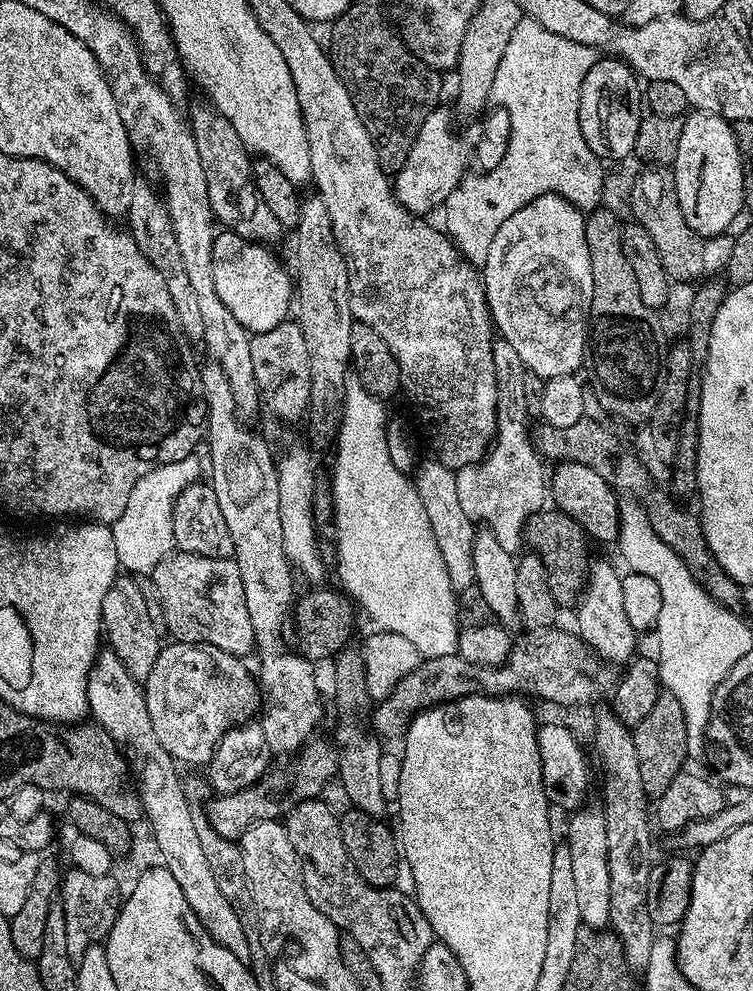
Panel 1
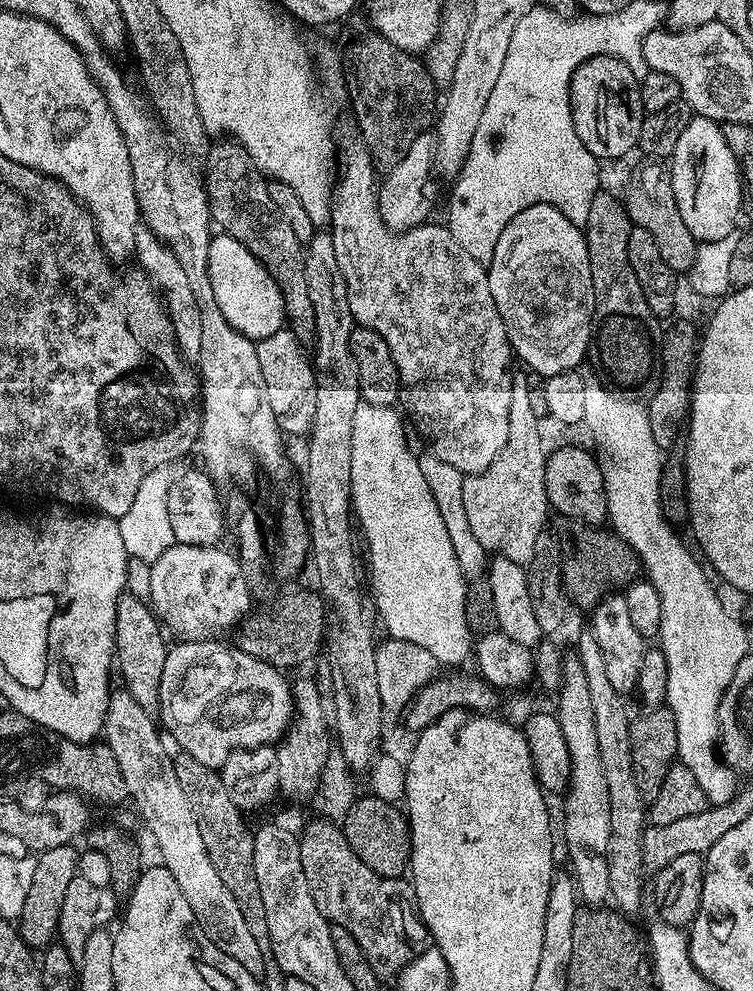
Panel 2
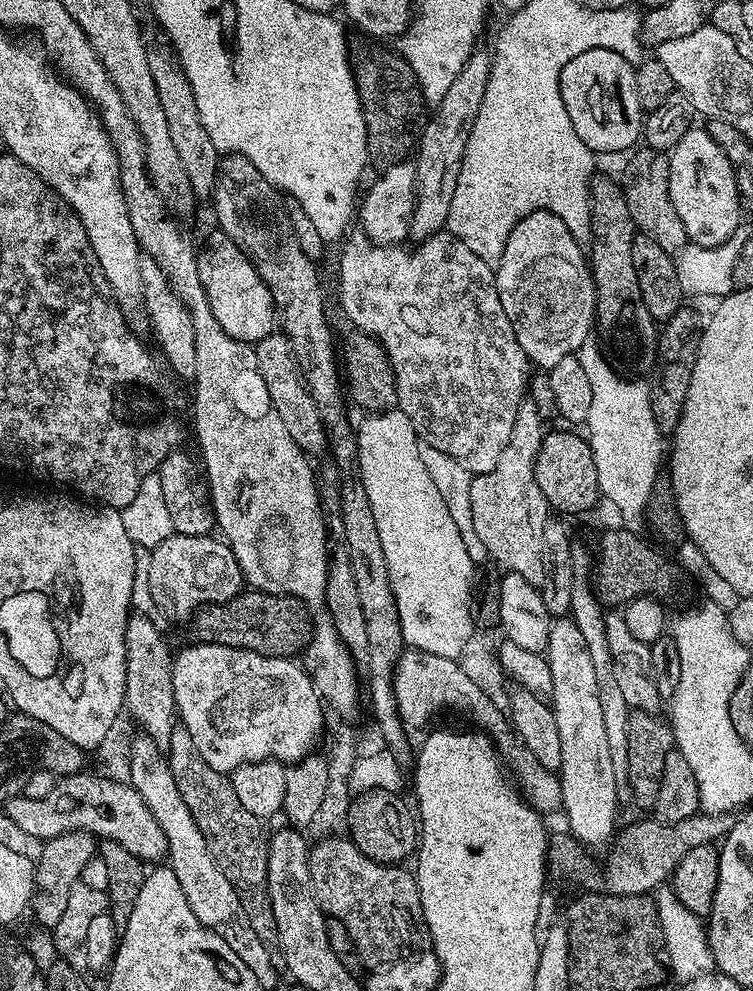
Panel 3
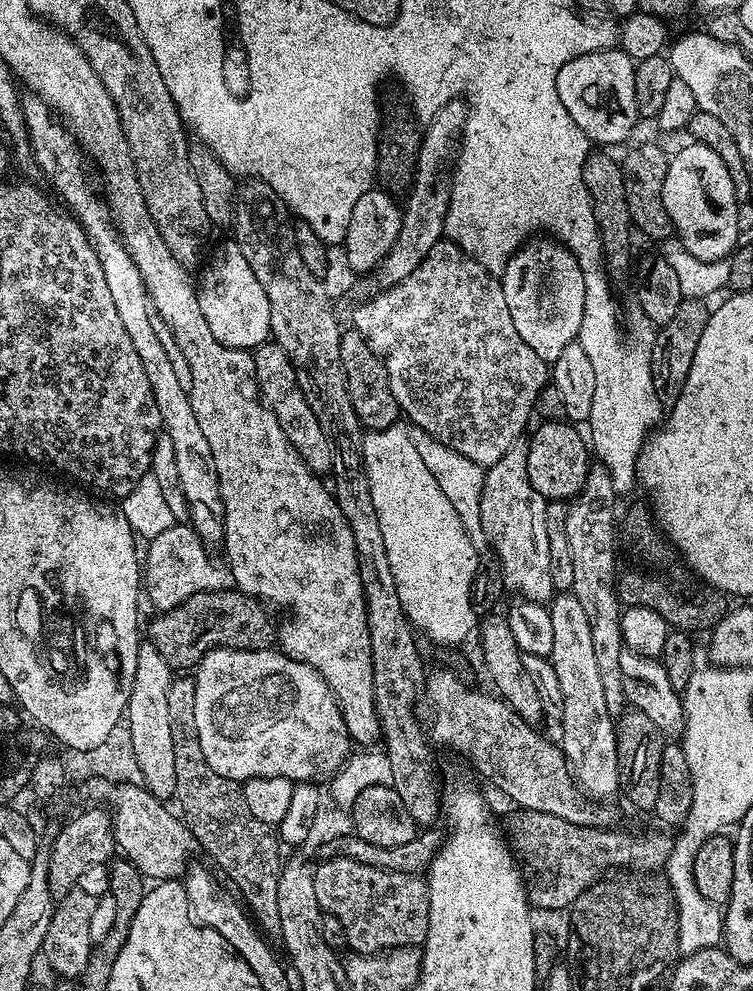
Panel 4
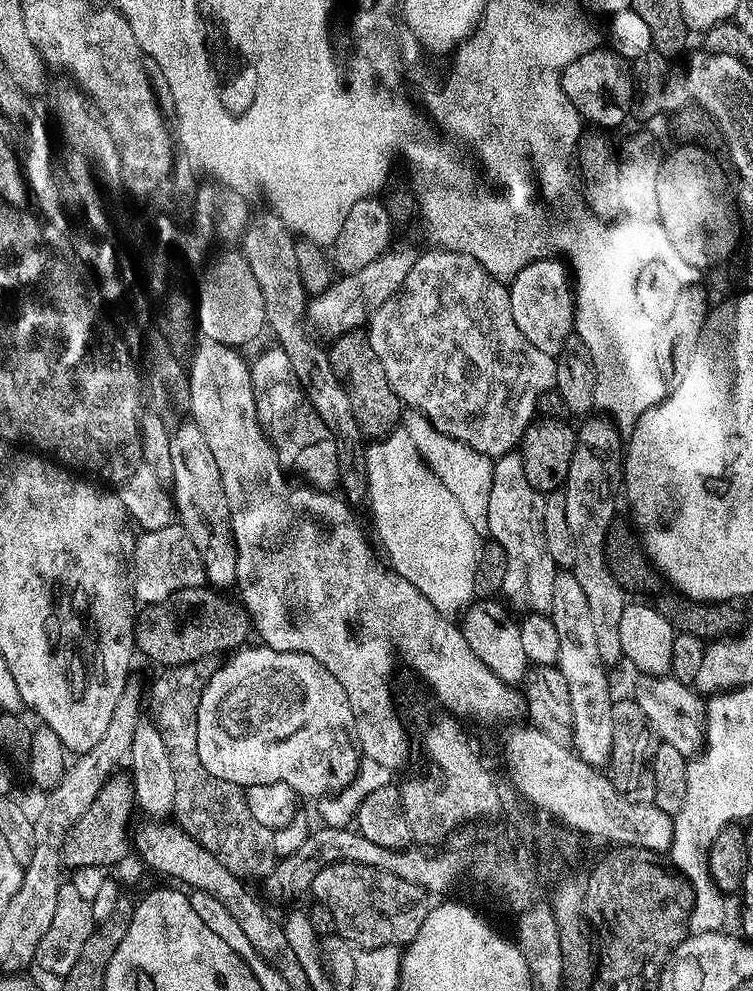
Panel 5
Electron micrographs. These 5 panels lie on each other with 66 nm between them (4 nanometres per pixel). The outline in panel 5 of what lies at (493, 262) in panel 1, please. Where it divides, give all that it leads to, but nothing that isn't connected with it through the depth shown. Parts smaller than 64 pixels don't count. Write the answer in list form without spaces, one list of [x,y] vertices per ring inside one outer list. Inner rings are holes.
[[[537,262],[528,264],[512,277],[508,284],[510,294],[510,311],[514,313],[514,322],[518,330],[530,342],[530,346],[538,346],[546,354],[556,356],[564,349],[568,337],[574,332],[574,304],[568,300],[548,280],[556,280],[560,276],[560,268],[556,262]]]

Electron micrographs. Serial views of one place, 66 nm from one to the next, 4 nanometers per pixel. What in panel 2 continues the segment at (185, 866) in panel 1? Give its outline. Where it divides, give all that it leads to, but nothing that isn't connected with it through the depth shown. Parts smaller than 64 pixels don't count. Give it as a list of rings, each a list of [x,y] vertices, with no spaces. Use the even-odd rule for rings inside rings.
[[[126,688],[113,689],[109,693],[107,714],[104,719],[103,739],[110,746],[118,766],[122,770],[125,793],[136,803],[142,819],[148,823],[152,836],[156,839],[156,848],[160,851],[162,866],[174,874],[174,882],[182,890],[198,926],[234,962],[242,962],[246,970],[263,973],[262,953],[258,951],[258,941],[250,934],[246,918],[242,918],[240,903],[230,894],[226,882],[214,870],[210,854],[206,854],[206,842],[202,842],[202,830],[194,814],[194,806],[186,798],[174,774],[176,765],[173,753],[168,753],[164,745],[165,737],[153,715],[135,702]]]

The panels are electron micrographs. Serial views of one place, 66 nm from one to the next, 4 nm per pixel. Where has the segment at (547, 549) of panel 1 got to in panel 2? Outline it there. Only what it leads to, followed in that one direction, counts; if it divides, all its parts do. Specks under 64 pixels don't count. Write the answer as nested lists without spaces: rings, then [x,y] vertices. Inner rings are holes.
[[[557,515],[554,528],[561,552],[562,585],[567,599],[585,610],[591,610],[607,595],[606,586],[626,586],[640,572],[640,560],[628,543],[612,529]]]

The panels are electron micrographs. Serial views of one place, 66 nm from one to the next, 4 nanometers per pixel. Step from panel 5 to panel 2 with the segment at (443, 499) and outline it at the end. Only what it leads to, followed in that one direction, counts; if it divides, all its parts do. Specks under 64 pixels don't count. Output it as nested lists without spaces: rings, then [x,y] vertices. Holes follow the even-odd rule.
[[[361,402],[358,406],[358,410],[354,414],[352,419],[352,445],[350,446],[350,487],[352,488],[352,511],[354,513],[355,523],[358,525],[358,532],[364,535],[364,544],[368,547],[368,568],[372,571],[372,588],[370,584],[370,596],[376,599],[376,608],[380,611],[380,616],[384,619],[384,624],[389,628],[391,639],[405,640],[406,642],[414,642],[414,646],[422,646],[422,650],[430,650],[430,654],[434,654],[437,665],[440,666],[460,666],[464,659],[469,659],[470,653],[474,648],[474,640],[468,630],[468,623],[466,622],[466,594],[468,593],[468,586],[466,583],[466,577],[464,571],[460,569],[458,564],[458,558],[454,554],[454,542],[450,542],[450,534],[446,534],[446,522],[442,522],[442,514],[438,514],[438,502],[434,502],[434,494],[430,494],[430,486],[426,486],[426,478],[422,478],[422,470],[420,469],[420,462],[417,453],[412,453],[408,449],[408,436],[404,433],[404,424],[400,421],[400,416],[396,413],[395,407],[387,408],[386,406],[374,406],[373,404],[366,404]]]

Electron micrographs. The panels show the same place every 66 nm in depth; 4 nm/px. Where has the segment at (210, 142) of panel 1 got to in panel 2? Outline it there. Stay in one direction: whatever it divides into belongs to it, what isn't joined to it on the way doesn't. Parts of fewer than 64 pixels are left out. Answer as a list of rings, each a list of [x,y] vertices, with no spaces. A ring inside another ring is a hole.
[[[220,138],[209,143],[206,159],[202,164],[204,189],[208,192],[208,213],[219,231],[230,234],[254,254],[258,262],[274,278],[284,299],[284,314],[291,331],[301,342],[313,339],[314,306],[310,306],[310,290],[306,286],[304,269],[305,245],[294,234],[290,222],[278,214],[274,198],[270,198],[269,181],[250,154],[235,138]]]

